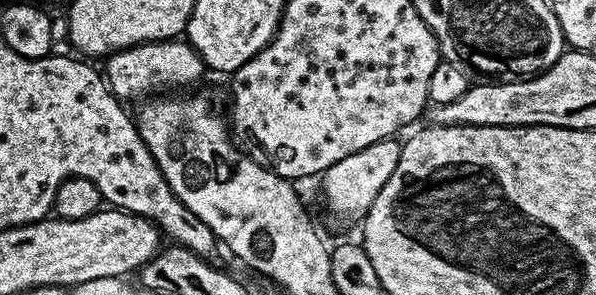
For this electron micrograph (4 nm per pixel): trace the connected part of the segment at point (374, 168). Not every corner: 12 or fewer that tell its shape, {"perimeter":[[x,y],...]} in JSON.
{"perimeter":[[385,138],[321,175],[334,222],[361,223],[396,172],[402,142]]}

